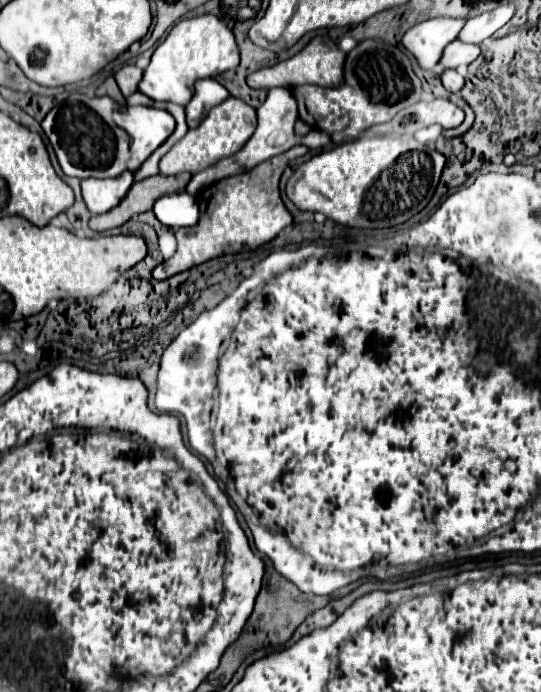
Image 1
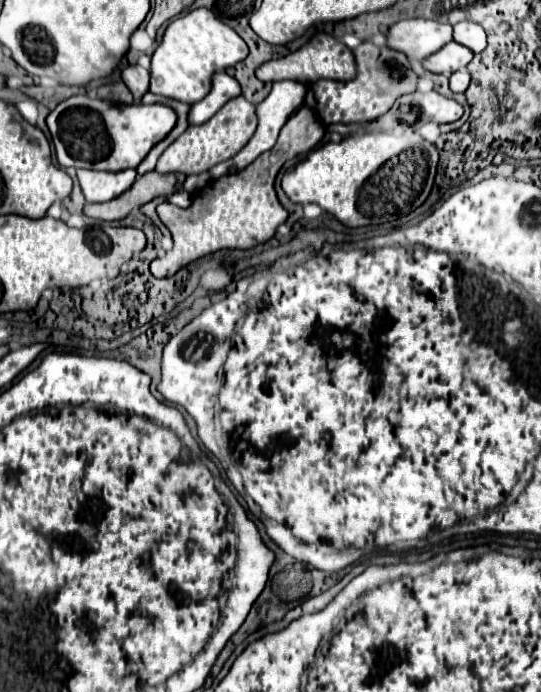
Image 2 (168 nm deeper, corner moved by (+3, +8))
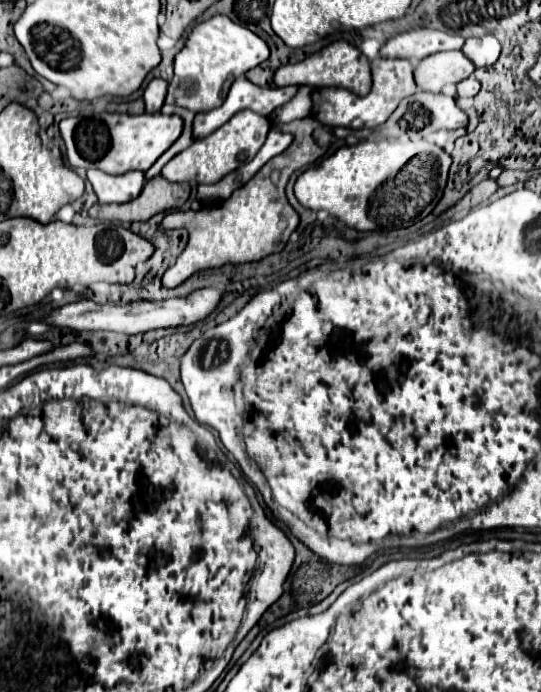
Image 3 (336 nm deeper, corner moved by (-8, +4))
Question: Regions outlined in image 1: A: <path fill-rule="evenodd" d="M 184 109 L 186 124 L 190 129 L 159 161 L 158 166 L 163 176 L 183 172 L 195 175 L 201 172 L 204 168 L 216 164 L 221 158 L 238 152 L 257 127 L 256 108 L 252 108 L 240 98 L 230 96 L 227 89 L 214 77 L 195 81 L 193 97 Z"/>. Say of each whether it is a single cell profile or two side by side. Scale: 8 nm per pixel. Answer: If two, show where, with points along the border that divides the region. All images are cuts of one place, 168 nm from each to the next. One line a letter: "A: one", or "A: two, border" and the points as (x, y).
A: two, border (229, 97), (216, 103), (202, 117), (202, 120), (194, 128), (190, 129)

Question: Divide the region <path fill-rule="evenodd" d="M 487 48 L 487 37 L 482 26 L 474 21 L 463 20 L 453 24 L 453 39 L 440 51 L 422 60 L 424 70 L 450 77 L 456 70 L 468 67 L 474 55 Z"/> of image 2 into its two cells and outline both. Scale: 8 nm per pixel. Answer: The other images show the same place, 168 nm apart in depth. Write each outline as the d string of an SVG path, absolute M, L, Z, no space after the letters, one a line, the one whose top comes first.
M463 20L453 24L453 39L475 55L487 48L487 37L482 26L474 21Z
M452 39L443 48L440 48L440 51L431 54L431 56L428 56L428 59L422 60L422 66L428 72L444 74L444 76L450 77L456 70L468 67L474 55L466 46L462 46Z

